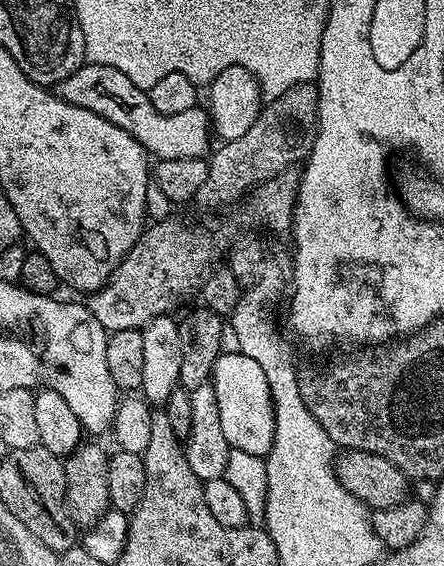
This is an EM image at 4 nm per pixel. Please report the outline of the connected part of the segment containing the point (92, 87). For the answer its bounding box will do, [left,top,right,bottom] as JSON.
[54,62,214,160]

